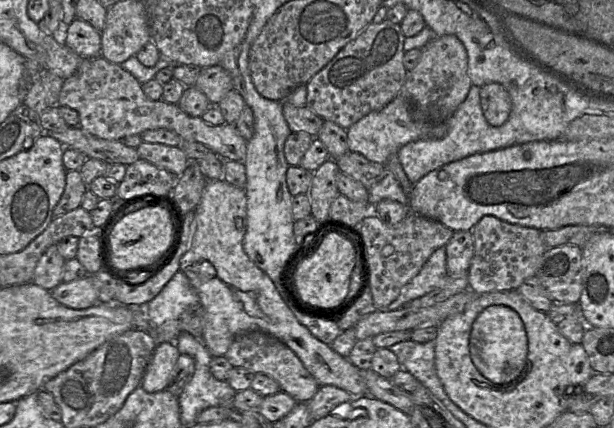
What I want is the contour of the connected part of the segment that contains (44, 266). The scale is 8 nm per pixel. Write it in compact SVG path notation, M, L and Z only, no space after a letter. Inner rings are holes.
M50 246L39 259L32 283L48 291L62 282L65 259L59 253L57 246Z

